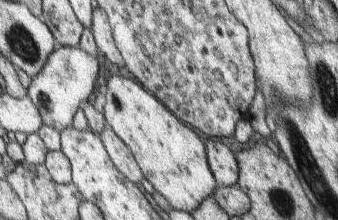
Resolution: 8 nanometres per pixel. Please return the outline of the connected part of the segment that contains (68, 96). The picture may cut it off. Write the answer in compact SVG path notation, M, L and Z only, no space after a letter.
M59 45L53 56L49 58L45 69L36 75L27 89L32 102L38 107L45 125L50 125L58 131L72 126L74 117L82 104L92 101L96 93L96 79L100 74L100 63L94 55L86 53L81 47L64 47Z

